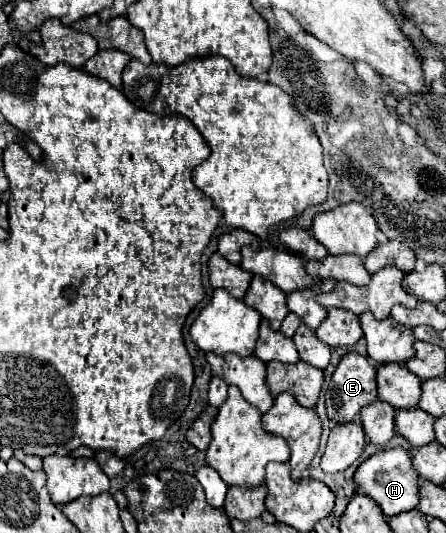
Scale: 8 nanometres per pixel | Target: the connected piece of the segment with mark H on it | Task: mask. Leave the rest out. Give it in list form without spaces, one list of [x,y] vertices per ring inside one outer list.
[[[392,448],[392,450],[382,450],[364,460],[356,474],[356,492],[372,498],[384,512],[384,516],[396,516],[408,510],[414,510],[418,506],[418,474],[412,468],[412,456],[404,448]]]

